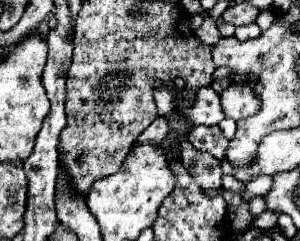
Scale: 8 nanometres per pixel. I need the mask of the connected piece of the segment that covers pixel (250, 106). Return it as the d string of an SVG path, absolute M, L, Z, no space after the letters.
M230 84L222 92L222 110L232 120L242 120L260 110L260 100L246 84Z

